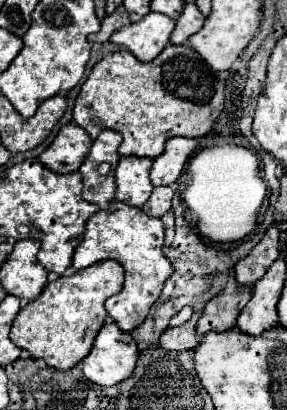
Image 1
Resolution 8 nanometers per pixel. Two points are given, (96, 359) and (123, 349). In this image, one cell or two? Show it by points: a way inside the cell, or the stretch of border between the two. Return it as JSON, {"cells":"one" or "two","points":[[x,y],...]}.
{"cells":"one","points":[[110,355]]}

